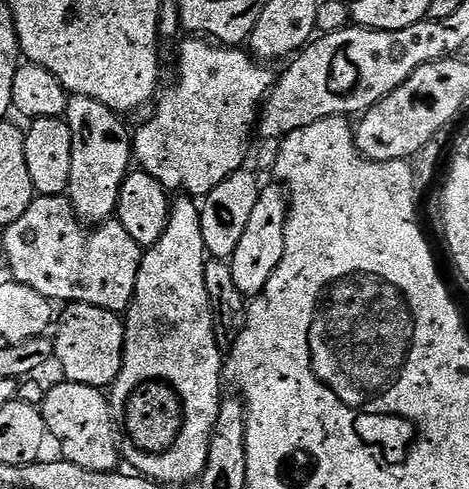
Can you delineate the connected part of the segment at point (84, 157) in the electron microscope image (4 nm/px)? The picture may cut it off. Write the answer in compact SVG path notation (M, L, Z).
M68 96L65 120L69 135L73 135L73 164L66 196L80 222L106 222L118 210L123 180L133 169L132 130L127 130L120 114L88 97Z

